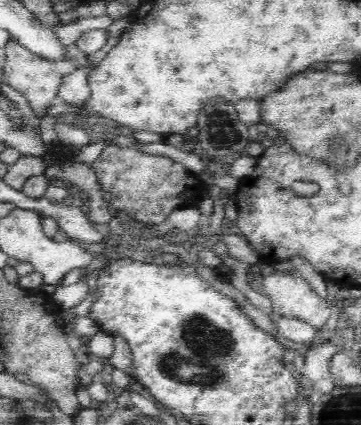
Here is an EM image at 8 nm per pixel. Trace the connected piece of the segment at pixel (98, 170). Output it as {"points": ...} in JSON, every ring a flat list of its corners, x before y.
{"points":[[107,146,92,163,92,167,111,209,139,222,144,232,148,232,148,237,152,236,153,232,170,235,185,231,176,226,158,230,158,226,167,222,175,210,198,209,197,202,201,194,209,192,209,184,203,173,189,172,181,162,175,162,169,156,147,154,136,148]]}

